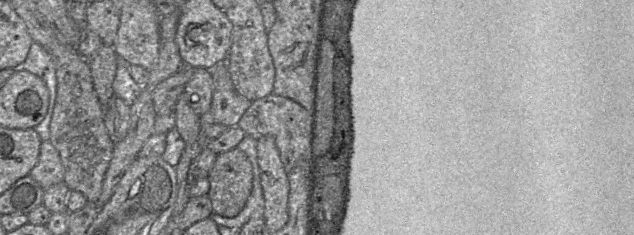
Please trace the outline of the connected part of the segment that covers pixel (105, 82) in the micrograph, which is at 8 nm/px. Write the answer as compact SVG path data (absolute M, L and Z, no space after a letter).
M102 44L88 59L93 86L102 110L114 96L113 81L118 68L117 58L118 56L113 46Z

